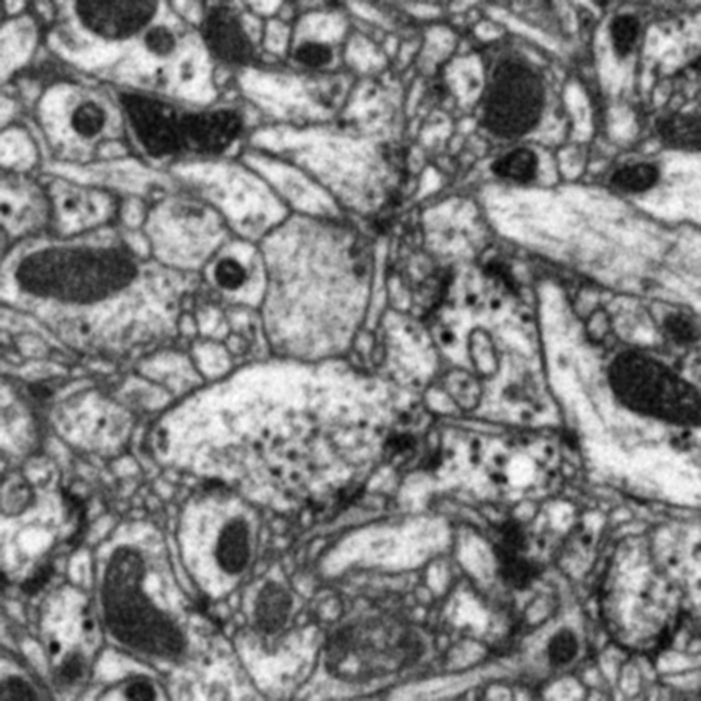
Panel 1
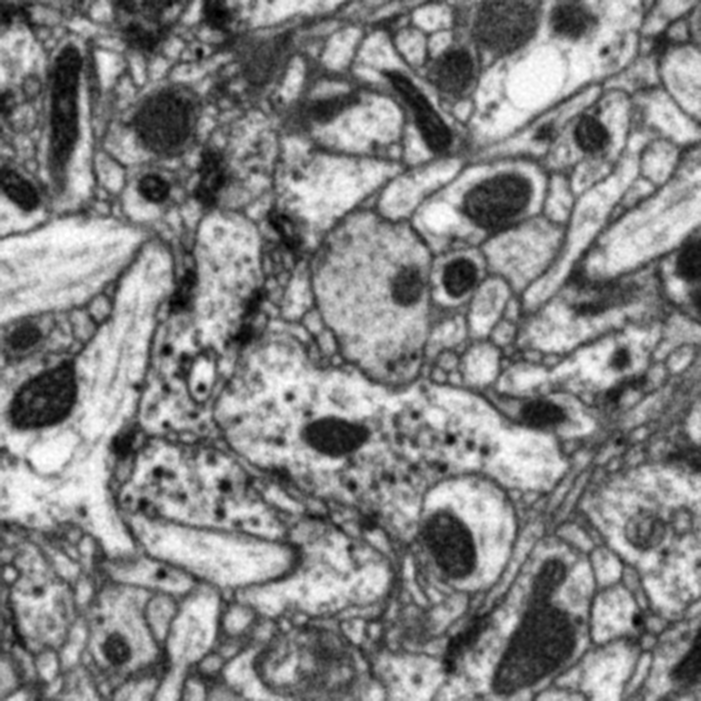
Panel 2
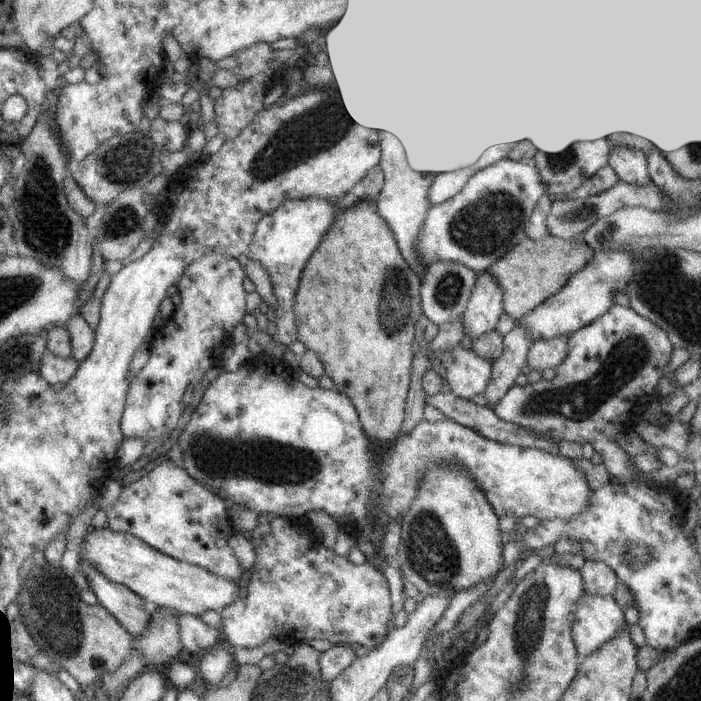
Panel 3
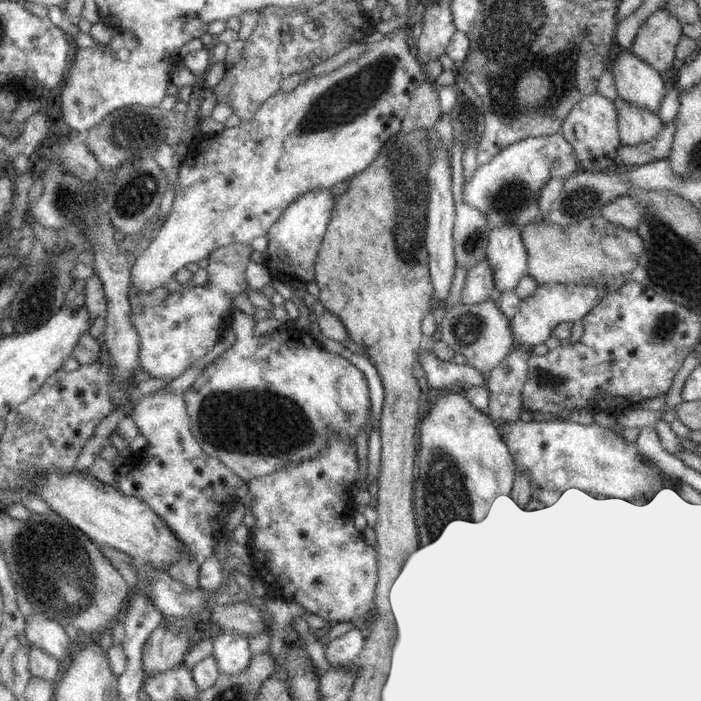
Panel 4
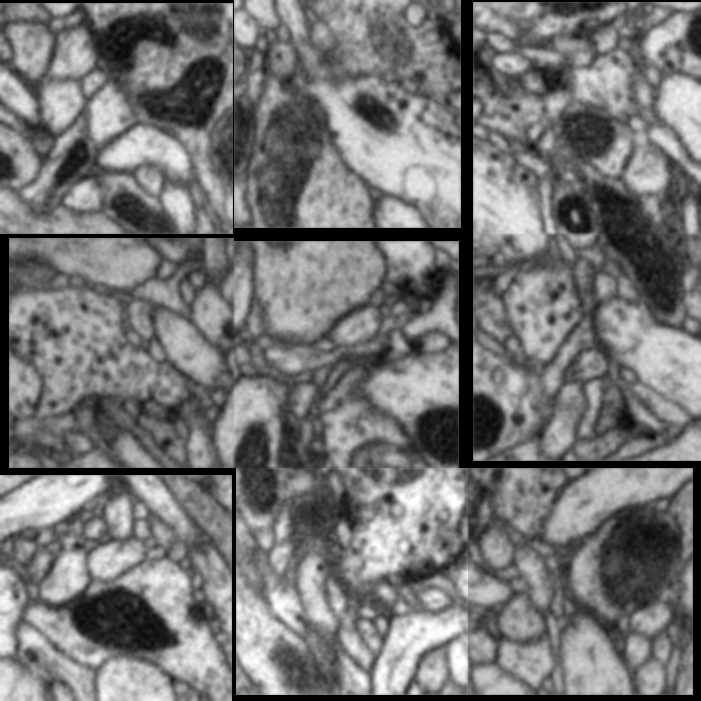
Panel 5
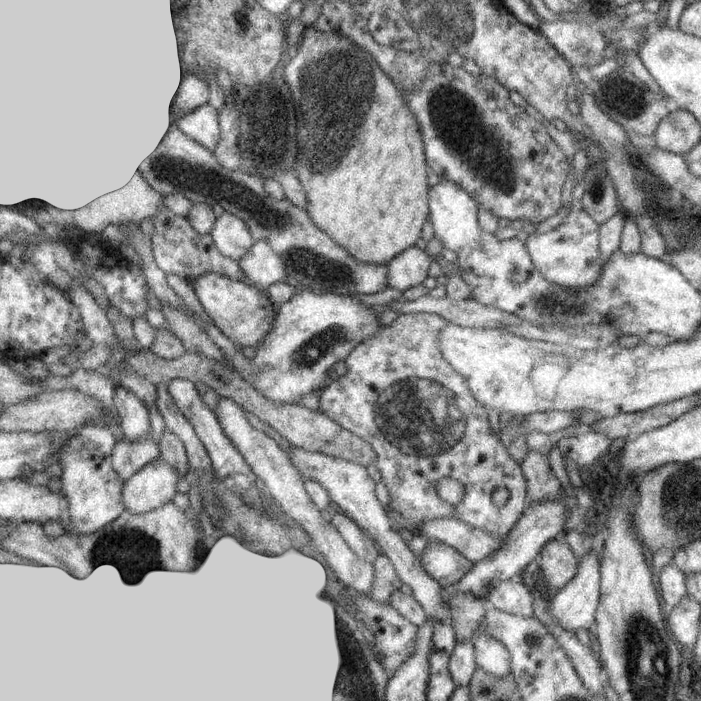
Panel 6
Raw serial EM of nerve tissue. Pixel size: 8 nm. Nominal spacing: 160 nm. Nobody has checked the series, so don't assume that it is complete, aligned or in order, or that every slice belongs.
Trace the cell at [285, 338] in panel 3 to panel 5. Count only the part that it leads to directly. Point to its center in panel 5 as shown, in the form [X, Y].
[410, 255]

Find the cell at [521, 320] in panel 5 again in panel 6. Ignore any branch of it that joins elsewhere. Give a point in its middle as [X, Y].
[569, 256]

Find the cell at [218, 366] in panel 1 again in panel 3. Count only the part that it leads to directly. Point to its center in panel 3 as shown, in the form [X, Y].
[468, 375]

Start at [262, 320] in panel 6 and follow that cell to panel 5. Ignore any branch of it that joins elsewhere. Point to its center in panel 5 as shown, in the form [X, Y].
[201, 360]

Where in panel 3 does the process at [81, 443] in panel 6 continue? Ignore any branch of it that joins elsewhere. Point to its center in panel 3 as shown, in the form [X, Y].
[601, 689]

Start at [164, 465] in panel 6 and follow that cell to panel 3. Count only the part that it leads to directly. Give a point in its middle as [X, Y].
[594, 619]

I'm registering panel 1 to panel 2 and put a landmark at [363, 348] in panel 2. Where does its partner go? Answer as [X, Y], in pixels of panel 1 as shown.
[321, 329]

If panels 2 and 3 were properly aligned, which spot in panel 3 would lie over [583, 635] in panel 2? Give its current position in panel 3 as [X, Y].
[570, 661]

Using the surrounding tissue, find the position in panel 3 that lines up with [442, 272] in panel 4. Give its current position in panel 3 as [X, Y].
[429, 297]

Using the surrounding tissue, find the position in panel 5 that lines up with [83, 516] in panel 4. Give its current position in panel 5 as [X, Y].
[595, 515]

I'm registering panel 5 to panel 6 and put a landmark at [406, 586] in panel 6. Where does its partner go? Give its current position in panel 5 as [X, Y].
[378, 621]

